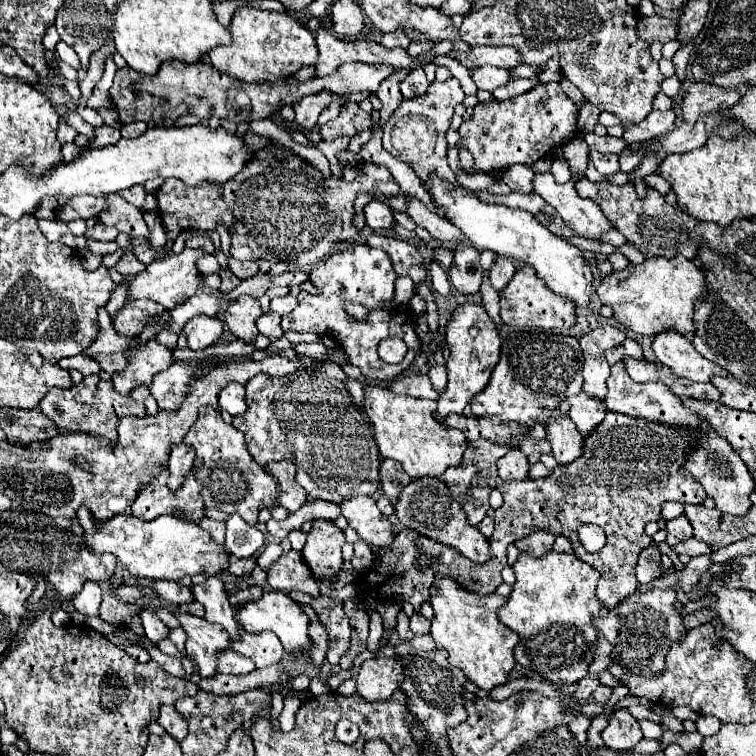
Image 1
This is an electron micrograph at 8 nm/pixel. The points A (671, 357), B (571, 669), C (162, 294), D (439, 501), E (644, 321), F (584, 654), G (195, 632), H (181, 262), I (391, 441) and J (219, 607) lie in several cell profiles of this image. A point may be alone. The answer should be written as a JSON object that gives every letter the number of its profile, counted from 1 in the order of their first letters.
{"A":1,"B":2,"C":3,"D":4,"E":5,"F":2,"G":6,"H":3,"I":7,"J":8}

